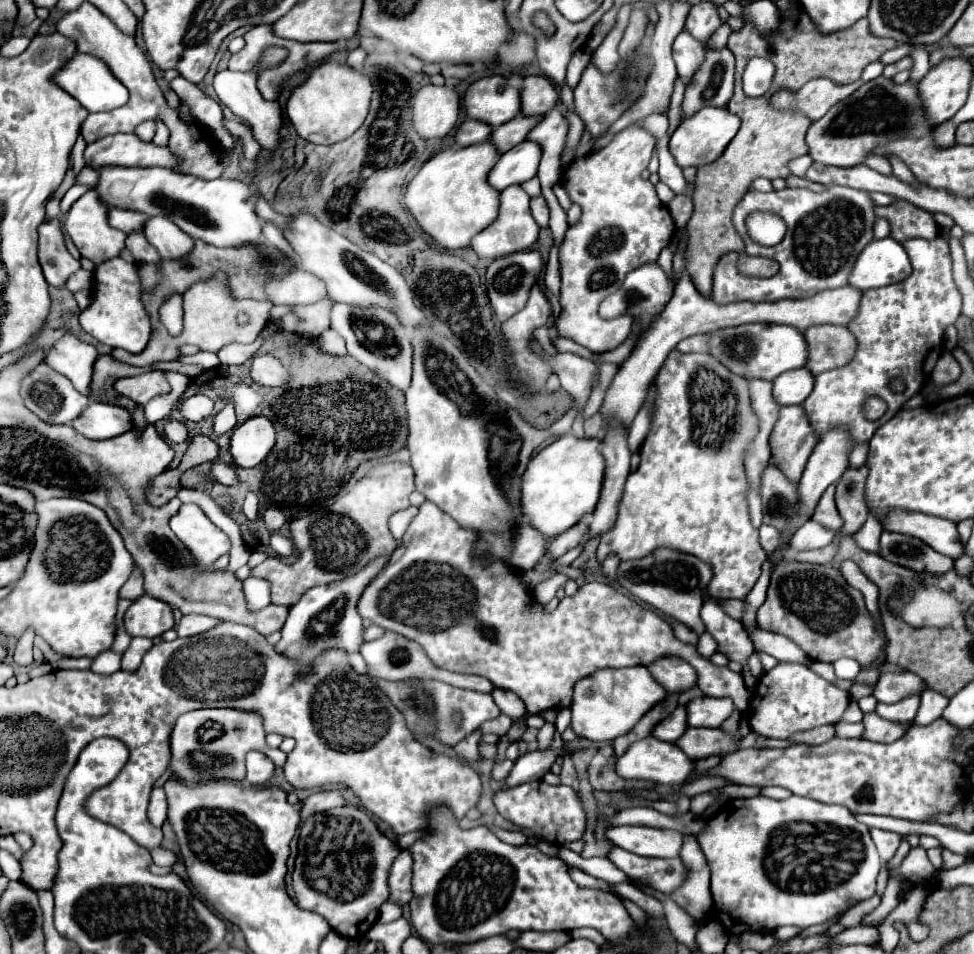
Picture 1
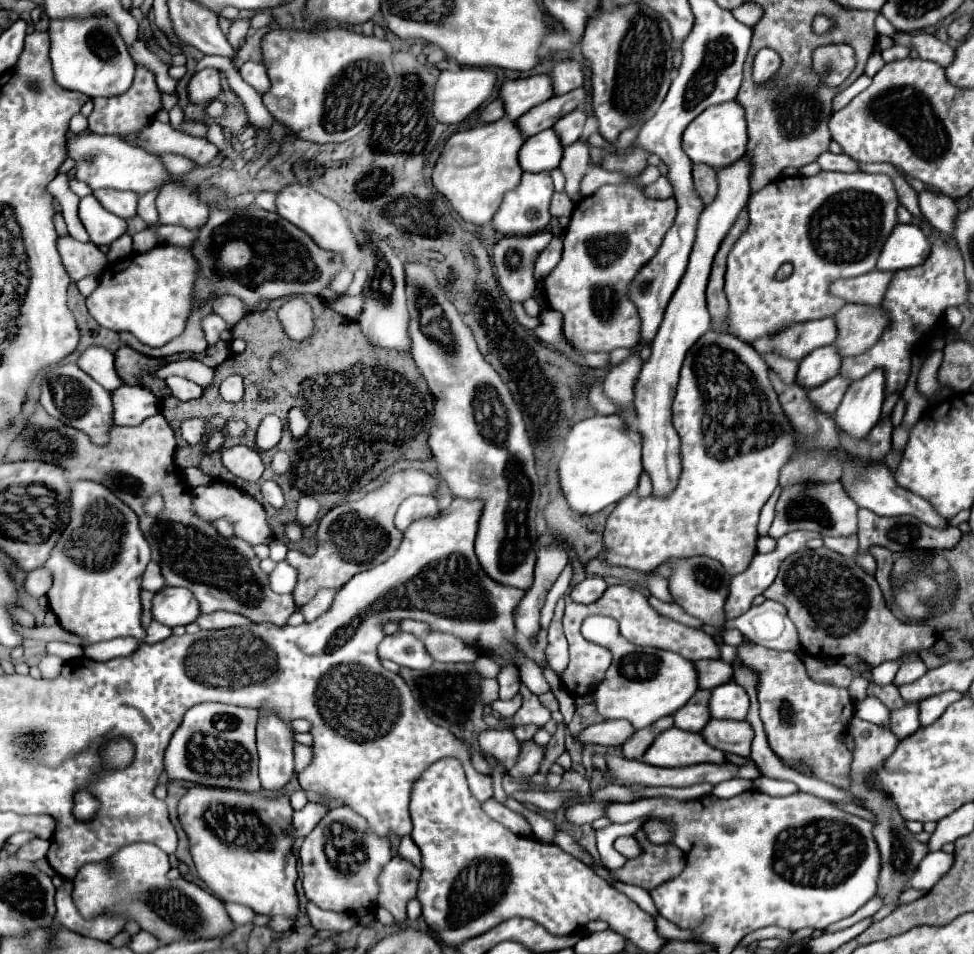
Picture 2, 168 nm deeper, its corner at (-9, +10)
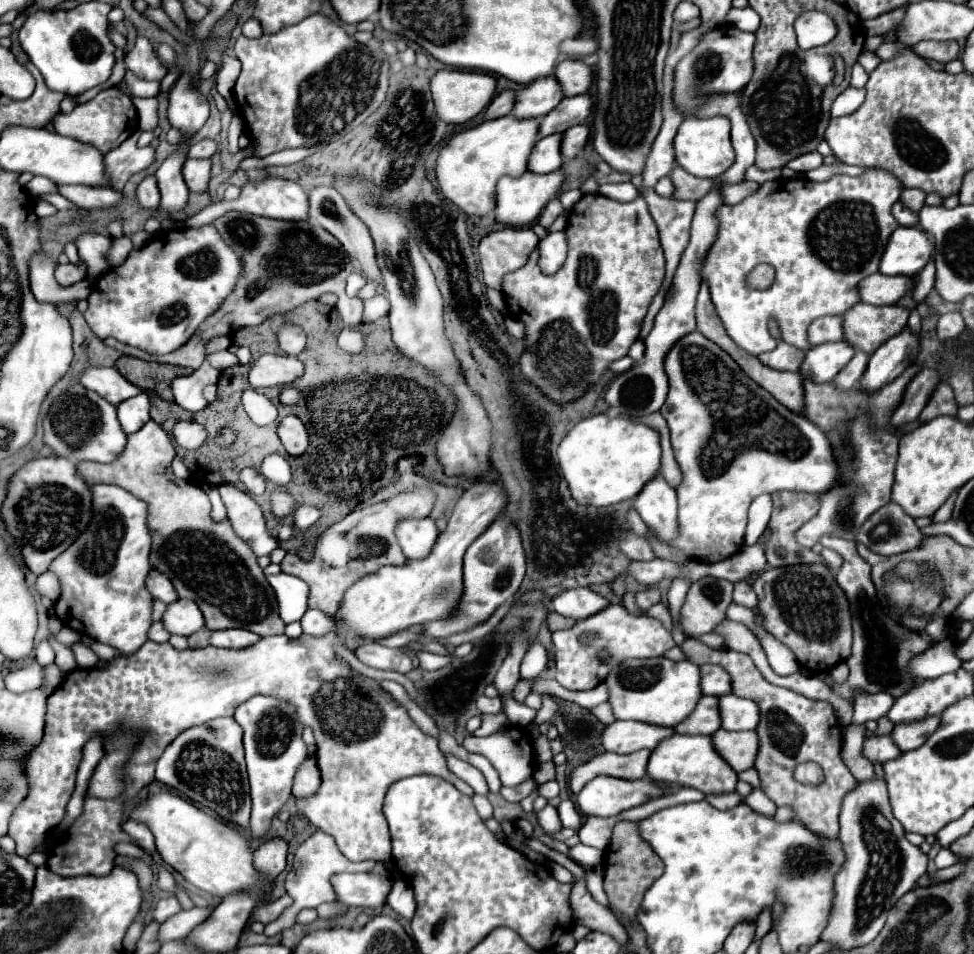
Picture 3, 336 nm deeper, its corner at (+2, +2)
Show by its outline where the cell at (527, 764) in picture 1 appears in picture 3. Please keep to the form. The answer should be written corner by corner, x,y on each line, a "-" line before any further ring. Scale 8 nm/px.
614,721
602,731
602,747
614,753
634,753
638,749
654,749
670,735
674,735
674,729
660,729
640,721

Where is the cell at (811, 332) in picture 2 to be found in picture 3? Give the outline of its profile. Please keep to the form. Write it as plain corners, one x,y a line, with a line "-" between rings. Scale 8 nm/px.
822,317
822,319
816,319
808,327
808,343
810,343
810,347
822,345
822,343
842,341
842,337
844,337
844,333
842,333
842,317

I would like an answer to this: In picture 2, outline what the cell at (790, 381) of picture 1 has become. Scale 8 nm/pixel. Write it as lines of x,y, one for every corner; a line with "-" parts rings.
825,345
815,351
811,351
801,363
797,379
799,385
805,385
807,389
819,387
831,377
835,377
841,369
841,353
835,345

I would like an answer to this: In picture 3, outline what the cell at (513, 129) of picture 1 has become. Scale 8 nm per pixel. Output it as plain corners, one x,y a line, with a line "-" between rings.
576,95
564,97
548,115
540,119
538,137
546,137
552,133
562,133
564,129
584,123
592,113
592,99
590,95

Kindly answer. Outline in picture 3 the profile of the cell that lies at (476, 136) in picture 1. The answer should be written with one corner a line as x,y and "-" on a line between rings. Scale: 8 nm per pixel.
504,91
500,95
496,95
490,105
486,107
484,111
484,119
498,119
498,117
504,117
512,111
512,105
514,105
514,93
512,91

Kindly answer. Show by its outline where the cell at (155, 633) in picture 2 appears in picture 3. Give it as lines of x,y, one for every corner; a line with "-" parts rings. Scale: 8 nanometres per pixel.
152,623
150,631
148,631
148,639
154,641
154,643
166,643
170,639
170,633
162,627
162,623

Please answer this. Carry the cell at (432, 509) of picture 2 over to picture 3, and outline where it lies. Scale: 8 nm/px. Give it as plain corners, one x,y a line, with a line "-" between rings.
432,517
402,519
396,527
396,539
406,557
426,557
438,537
438,527

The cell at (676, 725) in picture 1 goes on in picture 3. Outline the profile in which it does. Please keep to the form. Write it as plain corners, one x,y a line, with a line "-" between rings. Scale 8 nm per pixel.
700,697
696,709
674,727
680,735
712,735
720,729
718,697

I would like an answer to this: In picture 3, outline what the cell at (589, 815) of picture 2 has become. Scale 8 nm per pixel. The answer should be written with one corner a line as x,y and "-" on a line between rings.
546,805
546,807
538,813
538,823
540,823
540,827
542,827
548,835
554,835
554,833
558,833
558,831
562,829
558,811
556,811
556,807
552,807
552,805

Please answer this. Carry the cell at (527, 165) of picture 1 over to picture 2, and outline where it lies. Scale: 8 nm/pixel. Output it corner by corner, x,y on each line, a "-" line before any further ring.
553,129
529,137
519,151
519,163
523,171
535,171
535,173
559,167
561,157
563,157
563,145
559,145
559,137

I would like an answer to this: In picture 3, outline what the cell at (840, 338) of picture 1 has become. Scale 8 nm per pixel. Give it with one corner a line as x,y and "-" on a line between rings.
856,303
844,313
844,341
854,349
872,355
874,349
878,349
882,343
902,333
908,315
910,311
898,305
874,307

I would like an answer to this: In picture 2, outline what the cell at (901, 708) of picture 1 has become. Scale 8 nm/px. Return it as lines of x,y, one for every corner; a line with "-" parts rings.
907,703
903,709
891,711
891,731
895,737
905,739
909,733
915,733
919,729
919,709
917,703

